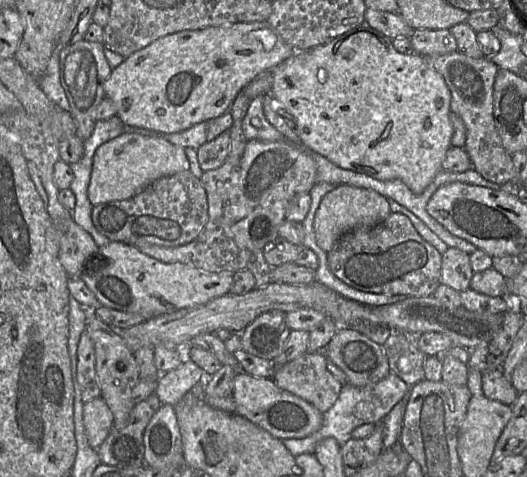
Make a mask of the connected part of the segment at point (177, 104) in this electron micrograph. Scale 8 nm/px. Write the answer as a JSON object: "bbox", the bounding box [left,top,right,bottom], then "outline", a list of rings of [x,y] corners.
{"bbox":[104,20,296,133],"outline":[[[267,20],[179,31],[160,37],[124,58],[104,82],[105,98],[113,102],[116,116],[126,125],[159,133],[179,132],[227,112],[245,86],[264,72],[270,72],[296,52]]]}

